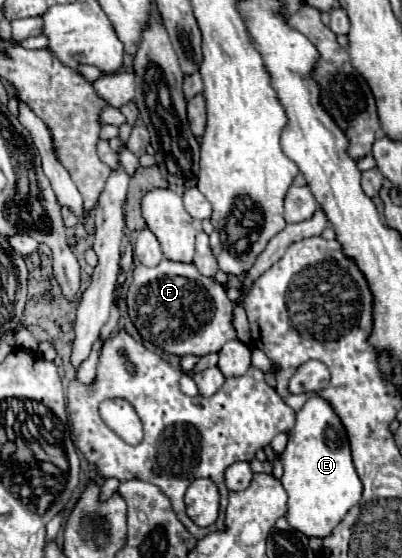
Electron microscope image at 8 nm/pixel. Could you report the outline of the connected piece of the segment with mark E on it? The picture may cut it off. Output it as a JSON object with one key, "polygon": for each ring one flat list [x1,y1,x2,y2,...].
{"polygon":[[314,395,296,413,296,425,288,433,288,445,282,453,282,487,288,493,286,519,306,537,324,539,362,499,362,481,354,469,346,431,328,401]]}

